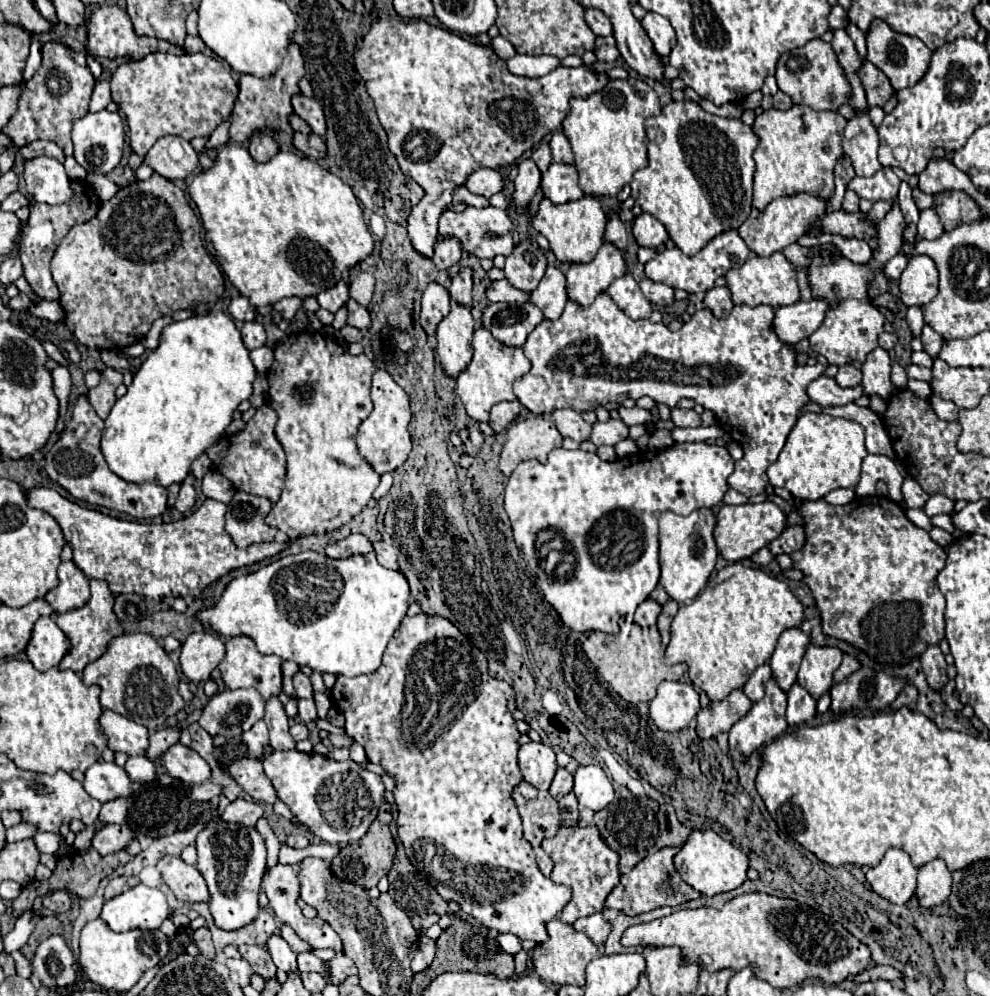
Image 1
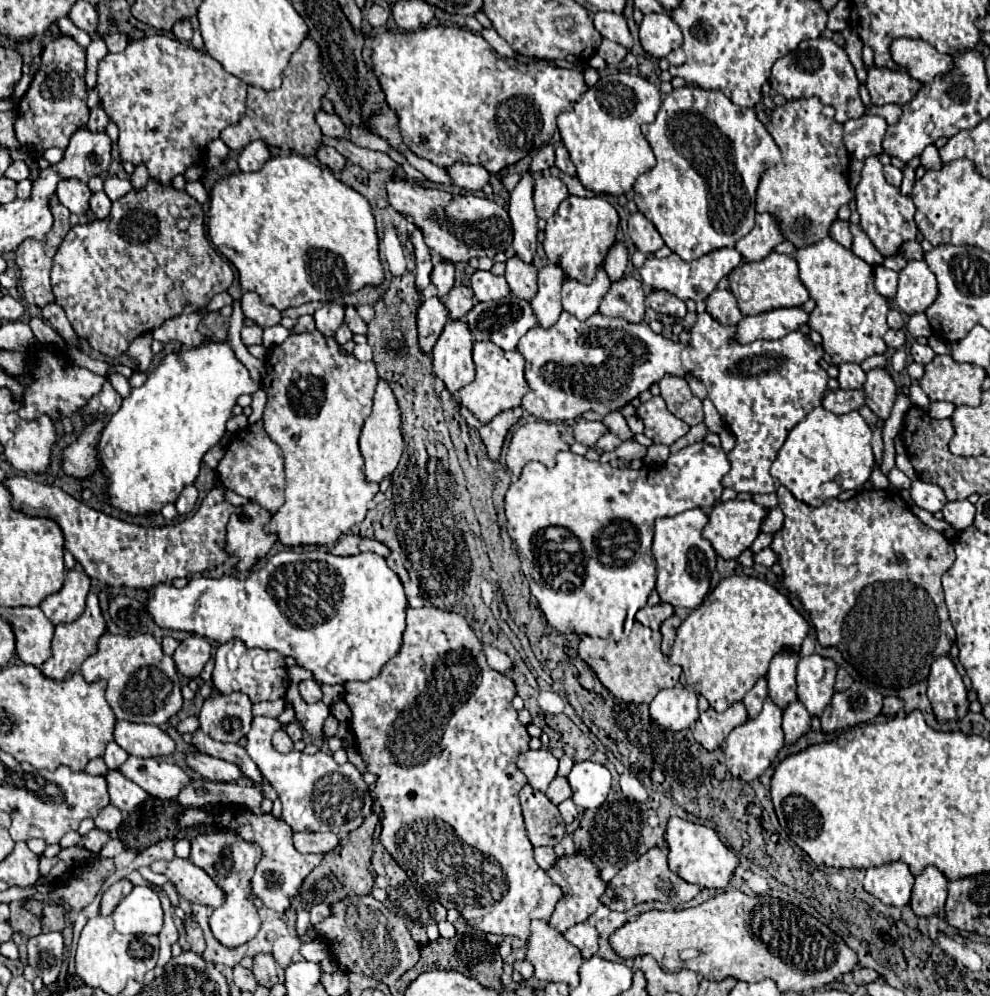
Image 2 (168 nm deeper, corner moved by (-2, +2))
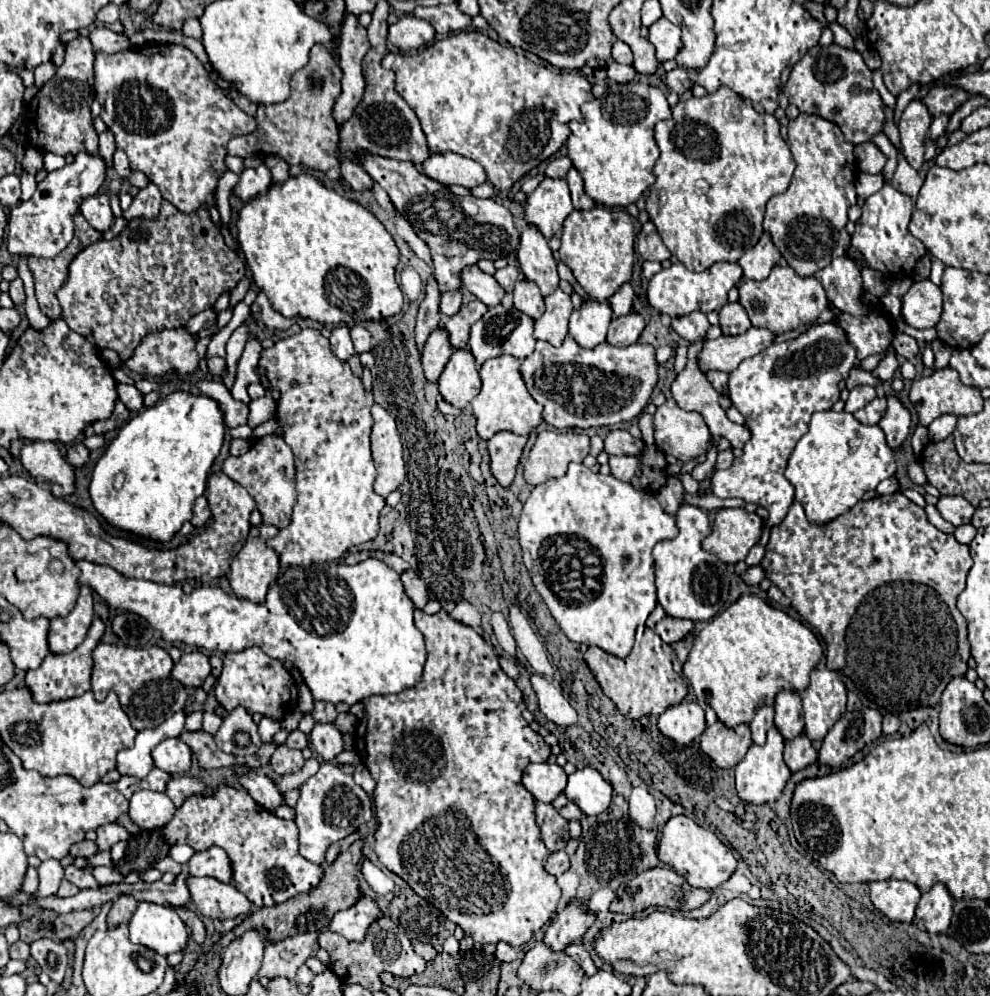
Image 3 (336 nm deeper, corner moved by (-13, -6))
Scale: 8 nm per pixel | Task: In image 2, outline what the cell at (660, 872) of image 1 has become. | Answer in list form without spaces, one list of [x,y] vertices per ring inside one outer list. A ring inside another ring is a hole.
[[[651,848],[647,854],[639,856],[635,862],[627,864],[625,868],[619,870],[619,874],[607,884],[605,894],[601,896],[601,902],[617,912],[631,910],[635,904],[649,902],[649,900],[659,900],[659,902],[669,902],[669,904],[681,904],[689,902],[693,896],[699,894],[699,886],[685,882],[679,878],[675,872],[669,870],[667,866],[667,848]]]

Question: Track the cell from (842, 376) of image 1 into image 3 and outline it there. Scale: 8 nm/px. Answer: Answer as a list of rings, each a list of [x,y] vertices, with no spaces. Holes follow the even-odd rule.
[[[856,386],[850,390],[850,396],[846,400],[846,412],[856,412],[858,408],[866,406],[876,398],[874,386]]]

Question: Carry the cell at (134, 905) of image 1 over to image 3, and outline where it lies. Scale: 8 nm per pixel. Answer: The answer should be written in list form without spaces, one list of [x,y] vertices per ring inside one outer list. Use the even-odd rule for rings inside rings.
[[[140,902],[130,920],[130,940],[168,956],[186,948],[188,932],[174,908]]]

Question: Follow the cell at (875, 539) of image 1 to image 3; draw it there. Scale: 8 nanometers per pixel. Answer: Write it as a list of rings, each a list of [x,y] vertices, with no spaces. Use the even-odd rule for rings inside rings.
[[[894,492],[890,496],[876,496],[872,500],[862,500],[854,508],[850,508],[846,514],[842,514],[822,526],[808,522],[808,518],[802,510],[802,504],[794,502],[788,510],[788,516],[782,520],[782,524],[772,528],[770,542],[766,546],[766,556],[760,562],[760,566],[766,570],[766,576],[784,592],[784,596],[790,598],[790,602],[798,610],[798,614],[804,620],[808,620],[820,632],[820,636],[826,640],[826,644],[828,644],[826,646],[826,666],[830,670],[844,672],[848,678],[852,678],[852,682],[856,684],[856,688],[862,694],[872,698],[878,706],[886,708],[888,712],[898,714],[898,712],[920,708],[920,706],[936,706],[946,684],[954,676],[966,674],[966,670],[968,670],[966,662],[970,658],[970,644],[966,638],[966,620],[960,614],[960,610],[956,608],[956,596],[964,590],[966,574],[970,572],[970,566],[972,566],[968,546],[958,544],[952,534],[944,534],[936,526],[932,526],[926,518],[924,510],[920,506],[912,504],[904,494]]]

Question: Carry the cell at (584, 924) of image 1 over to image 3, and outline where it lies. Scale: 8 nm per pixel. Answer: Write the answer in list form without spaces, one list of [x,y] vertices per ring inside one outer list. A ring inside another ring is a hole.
[[[582,942],[570,944],[564,952],[566,952],[568,956],[572,956],[572,958],[574,958],[582,968],[584,968],[586,976],[592,976],[592,974],[596,974],[596,972],[598,972],[598,968],[596,968],[596,964],[594,964],[594,960],[592,960],[590,952],[586,950],[586,946],[584,946]]]

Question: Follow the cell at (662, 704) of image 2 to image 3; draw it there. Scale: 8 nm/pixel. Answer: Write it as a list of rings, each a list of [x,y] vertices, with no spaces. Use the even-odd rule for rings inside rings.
[[[680,702],[668,706],[668,710],[658,718],[658,730],[680,744],[690,744],[706,728],[704,710],[696,702]]]

